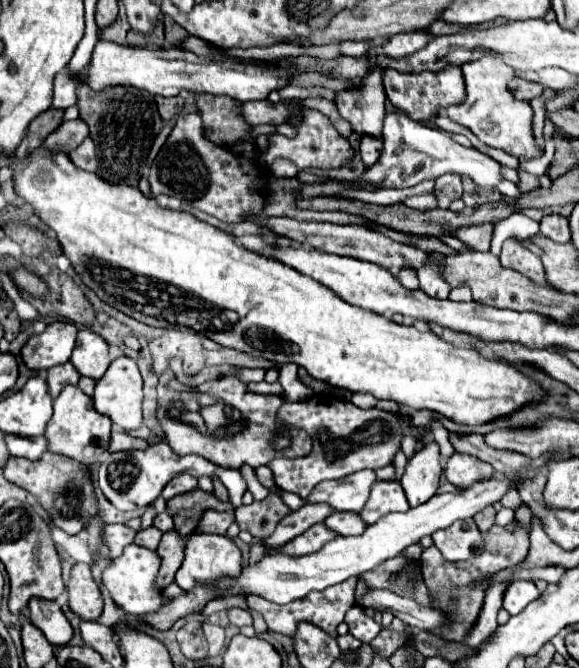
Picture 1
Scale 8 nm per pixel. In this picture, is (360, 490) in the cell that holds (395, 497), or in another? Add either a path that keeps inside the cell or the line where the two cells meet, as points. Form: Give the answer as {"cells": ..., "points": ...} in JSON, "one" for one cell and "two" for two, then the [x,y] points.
{"cells":"two","points":[[359,513],[366,506],[367,500],[370,498],[372,485],[374,485],[374,483],[377,480]]}

